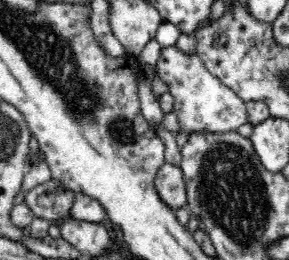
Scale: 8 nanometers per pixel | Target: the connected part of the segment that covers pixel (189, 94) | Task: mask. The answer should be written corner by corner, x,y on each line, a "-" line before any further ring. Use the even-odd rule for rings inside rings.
177,45
161,48
155,65
156,74
168,86
173,97
173,109
179,130
176,135
189,136
193,133
237,133
238,128
247,124
246,102
225,83
211,74
203,60
194,54
185,53

